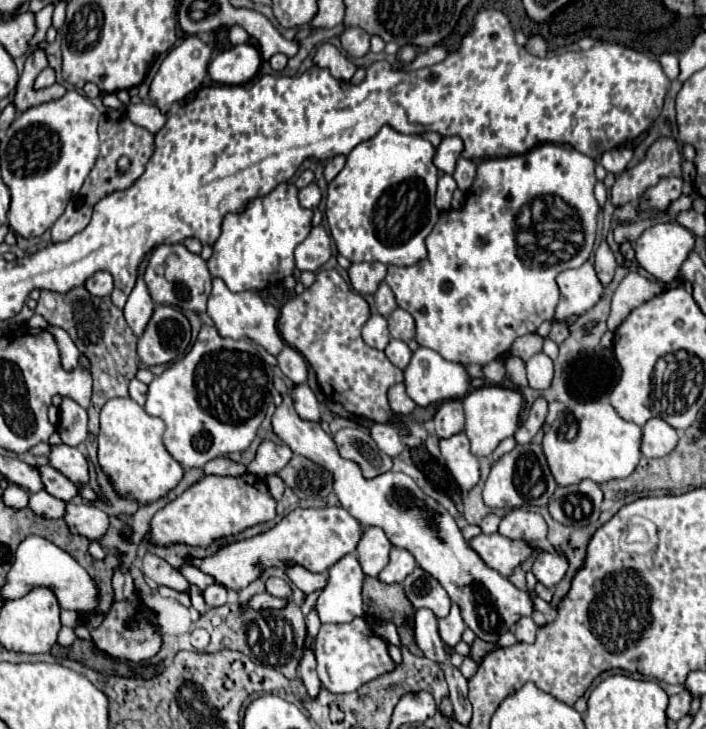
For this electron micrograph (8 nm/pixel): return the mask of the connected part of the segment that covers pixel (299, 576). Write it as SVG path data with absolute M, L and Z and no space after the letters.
M286 561L282 569L284 569L286 577L290 579L290 583L296 585L304 595L310 595L310 593L314 593L318 589L324 589L328 585L328 577L324 573L312 573L298 563Z

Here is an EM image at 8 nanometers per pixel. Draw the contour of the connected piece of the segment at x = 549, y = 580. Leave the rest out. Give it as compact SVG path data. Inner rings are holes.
M540 551L532 565L532 573L546 587L552 587L554 583L558 583L564 577L566 569L568 569L568 561L560 557L556 551Z

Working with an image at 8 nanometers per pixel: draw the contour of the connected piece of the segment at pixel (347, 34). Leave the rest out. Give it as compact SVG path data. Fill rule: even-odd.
M360 27L346 29L340 35L340 41L342 41L342 49L350 53L350 57L364 57L370 51L370 35Z

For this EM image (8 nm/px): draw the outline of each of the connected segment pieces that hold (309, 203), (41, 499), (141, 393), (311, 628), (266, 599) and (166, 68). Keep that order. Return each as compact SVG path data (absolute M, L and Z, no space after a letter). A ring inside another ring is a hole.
M310 183L310 185L306 185L306 187L302 187L298 191L300 205L306 207L306 209L316 209L318 203L320 203L320 197L322 197L322 193L320 193L320 189L318 189L316 183Z
M40 491L30 495L30 505L28 505L36 515L48 517L48 519L60 519L66 515L66 501L52 497L48 491Z
M132 379L132 381L130 381L130 397L132 397L138 405L144 405L144 403L146 403L146 393L148 393L148 385L144 385L144 383L138 381L138 379Z
M312 609L312 613L306 617L306 627L308 627L308 640L310 640L310 645L314 645L314 639L316 639L316 635L318 635L320 629L320 619L318 619L318 613L316 613L316 609Z
M258 593L258 595L252 595L246 603L242 603L240 607L242 609L254 609L254 611L260 611L260 609L284 609L288 605L290 599L278 599L278 597L272 597L268 593Z
M188 37L178 45L178 49L174 47L164 57L156 77L152 79L152 85L150 85L150 91L148 91L150 103L156 105L162 113L170 113L170 107L176 101L184 99L188 93L196 91L202 85L202 81L206 77L206 67L208 67L208 61L210 61L210 53L212 53L212 49L204 41L200 41L198 37Z

